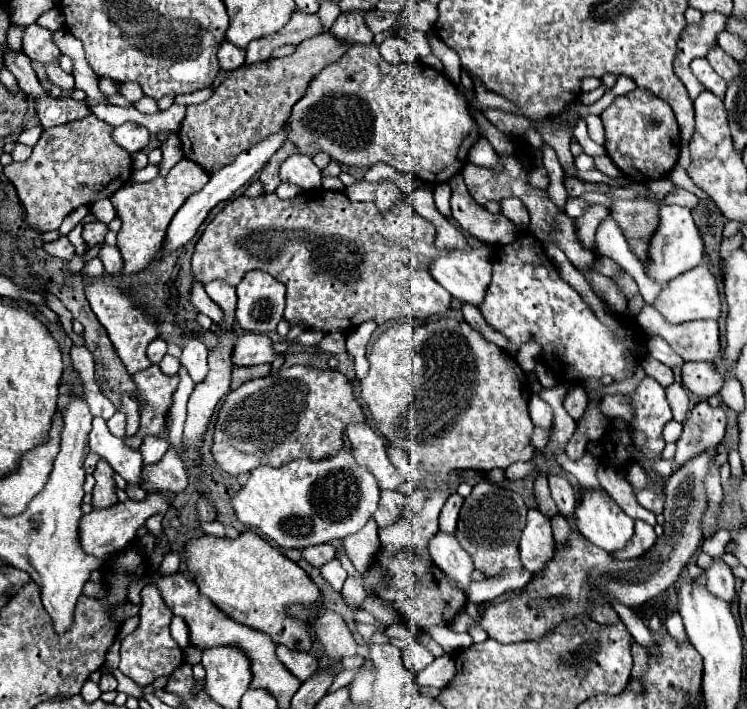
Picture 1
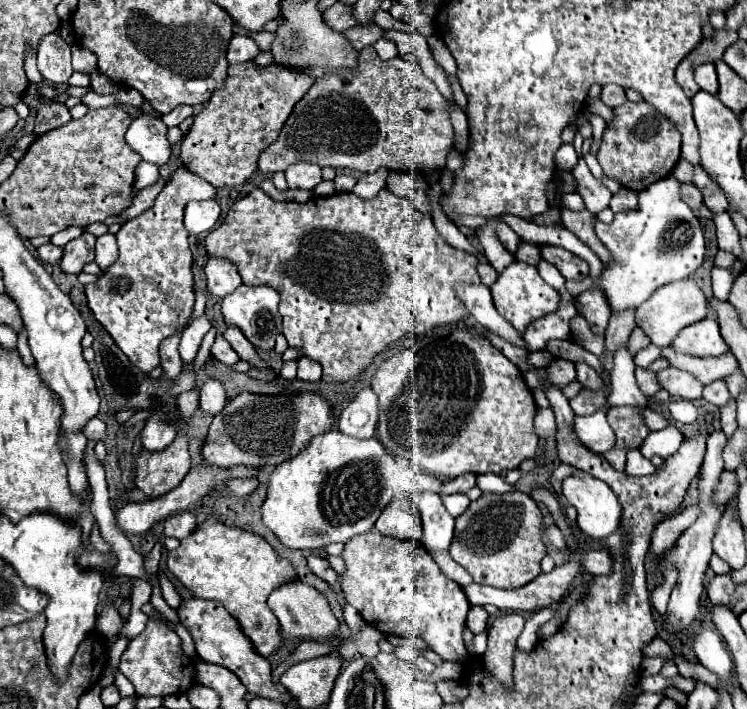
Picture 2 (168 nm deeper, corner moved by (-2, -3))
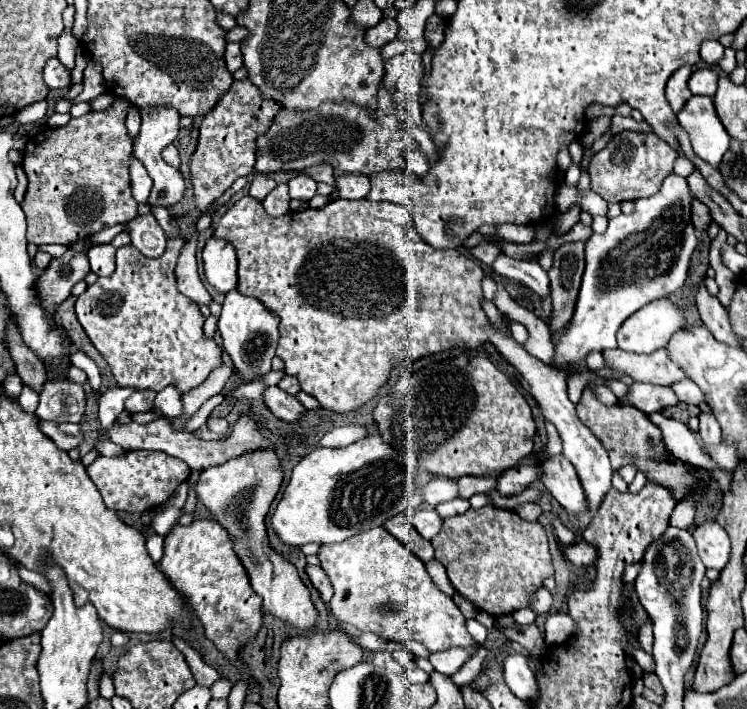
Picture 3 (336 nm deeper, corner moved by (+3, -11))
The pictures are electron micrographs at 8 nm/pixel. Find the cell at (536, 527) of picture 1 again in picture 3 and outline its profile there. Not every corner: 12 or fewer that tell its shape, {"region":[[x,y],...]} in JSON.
{"region":[[586,541],[562,547],[576,567],[594,565],[594,551]]}

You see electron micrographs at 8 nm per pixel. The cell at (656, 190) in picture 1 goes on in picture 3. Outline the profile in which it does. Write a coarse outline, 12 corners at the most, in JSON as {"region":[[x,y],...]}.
{"region":[[698,199],[692,201],[692,223],[706,231],[712,223],[708,207]]}

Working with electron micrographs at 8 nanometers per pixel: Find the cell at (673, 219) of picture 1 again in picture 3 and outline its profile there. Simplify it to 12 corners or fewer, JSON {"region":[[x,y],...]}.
{"region":[[672,173],[586,241],[574,315],[552,331],[570,371],[678,291],[696,249]]}

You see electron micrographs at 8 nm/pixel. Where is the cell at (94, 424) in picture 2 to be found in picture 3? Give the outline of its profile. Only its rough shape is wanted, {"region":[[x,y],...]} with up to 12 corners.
{"region":[[40,421],[40,431],[70,451],[84,437],[76,423]]}

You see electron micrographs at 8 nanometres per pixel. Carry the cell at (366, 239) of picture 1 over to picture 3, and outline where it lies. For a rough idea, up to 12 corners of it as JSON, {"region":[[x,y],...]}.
{"region":[[332,199],[214,235],[276,355],[348,413],[486,339],[480,265]]}

